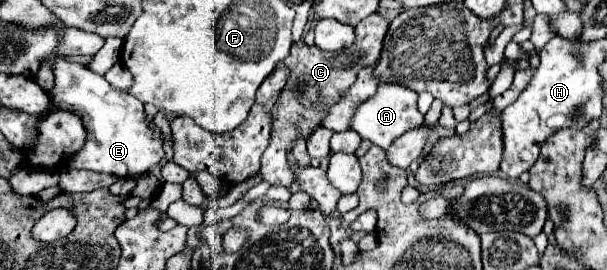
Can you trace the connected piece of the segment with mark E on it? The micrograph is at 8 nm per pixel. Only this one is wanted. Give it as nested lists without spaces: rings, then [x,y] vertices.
[[[50,52],[44,62],[48,62],[54,72],[54,88],[50,94],[52,108],[78,114],[88,132],[82,150],[76,152],[72,160],[68,160],[70,168],[108,172],[116,176],[140,176],[162,160],[164,150],[160,130],[148,128],[144,106],[138,98],[112,88],[104,76],[92,72],[88,64],[68,62],[62,54]]]

